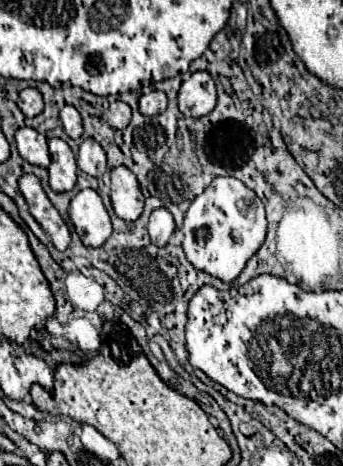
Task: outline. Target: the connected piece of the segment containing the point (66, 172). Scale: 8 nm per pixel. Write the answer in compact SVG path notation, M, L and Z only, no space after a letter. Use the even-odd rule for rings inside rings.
M52 138L50 140L50 156L52 156L52 164L48 166L50 188L56 192L72 190L76 184L78 166L76 166L76 158L74 158L70 146L60 138Z

